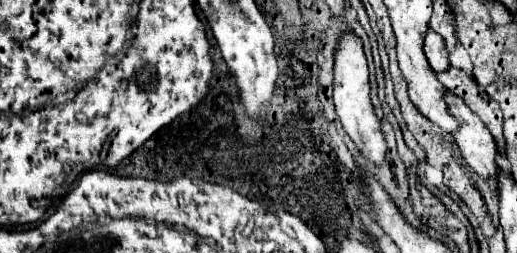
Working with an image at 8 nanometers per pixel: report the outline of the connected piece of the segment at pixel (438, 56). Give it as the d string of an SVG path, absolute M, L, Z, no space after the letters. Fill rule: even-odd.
M428 31L428 33L426 33L424 51L426 51L426 57L428 57L428 61L430 61L430 67L432 67L436 73L448 71L448 67L450 67L448 51L446 51L446 47L444 47L444 39L442 39L438 33L434 33L434 31Z

